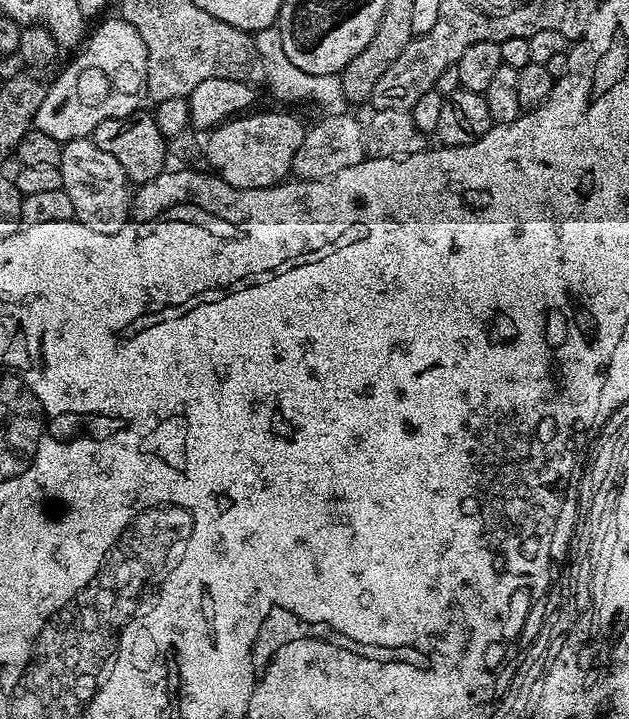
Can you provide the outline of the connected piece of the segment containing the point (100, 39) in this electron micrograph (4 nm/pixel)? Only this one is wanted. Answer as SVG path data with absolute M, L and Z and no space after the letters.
M103 20L96 24L101 23L96 33L83 41L77 56L57 74L56 81L47 85L46 98L34 117L35 131L61 142L82 140L91 137L102 122L141 111L140 103L148 96L146 42L129 20Z

